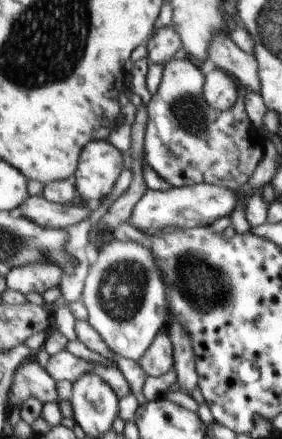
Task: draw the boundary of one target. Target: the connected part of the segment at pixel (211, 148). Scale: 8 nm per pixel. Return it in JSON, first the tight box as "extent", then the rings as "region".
{"extent":[143,56,264,191],"region":[[[187,56],[164,62],[162,77],[157,90],[146,104],[148,119],[144,130],[143,158],[170,187],[186,187],[209,183],[232,191],[244,185],[253,174],[258,161],[264,155],[264,139],[256,132],[248,113],[243,110],[243,100],[237,98],[231,108],[218,111],[205,100],[203,95],[204,76]]]}

